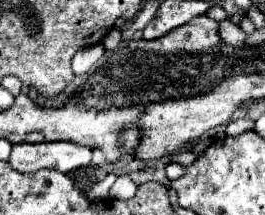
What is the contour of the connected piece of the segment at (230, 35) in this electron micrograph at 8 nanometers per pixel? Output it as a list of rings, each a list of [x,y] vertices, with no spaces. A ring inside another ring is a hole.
[[[223,20],[223,22],[221,22],[219,34],[221,34],[223,42],[235,44],[235,46],[239,46],[239,44],[245,42],[245,32],[241,30],[239,24],[235,24],[235,22],[231,22],[231,20]]]

